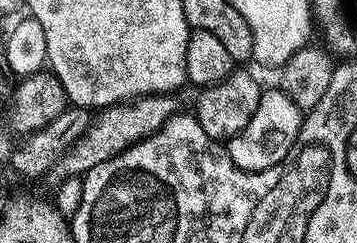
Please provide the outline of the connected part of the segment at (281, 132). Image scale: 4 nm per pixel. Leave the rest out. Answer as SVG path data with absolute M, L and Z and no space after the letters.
M279 89L261 90L258 109L250 121L231 139L227 140L228 155L243 171L261 171L278 165L292 151L300 126L304 123L305 112L300 110L294 101L290 101L286 93Z

